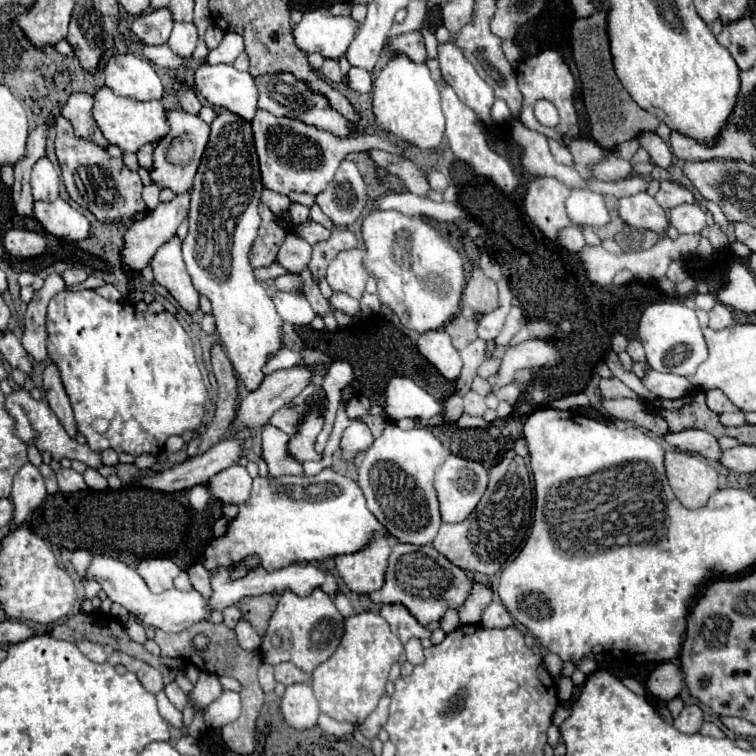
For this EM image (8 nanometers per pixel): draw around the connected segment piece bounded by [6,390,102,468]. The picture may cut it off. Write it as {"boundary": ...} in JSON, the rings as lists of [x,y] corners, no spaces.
{"boundary":[[[16,390],[16,392],[12,392],[6,398],[6,408],[8,408],[10,416],[16,420],[16,436],[20,440],[24,440],[26,444],[34,444],[40,452],[44,452],[44,450],[52,452],[52,458],[56,458],[56,460],[70,458],[70,460],[80,460],[80,462],[84,462],[86,466],[92,466],[92,468],[100,468],[102,466],[102,454],[100,452],[92,452],[86,444],[78,444],[74,438],[70,438],[66,434],[66,430],[62,428],[60,420],[48,408],[46,402],[34,400],[26,390]]]}

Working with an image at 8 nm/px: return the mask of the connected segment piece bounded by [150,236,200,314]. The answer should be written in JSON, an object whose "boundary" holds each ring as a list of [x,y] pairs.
{"boundary":[[[174,236],[170,242],[166,242],[162,248],[158,248],[150,266],[154,270],[154,280],[160,286],[164,286],[186,312],[192,314],[194,310],[198,310],[200,294],[196,292],[196,288],[186,272],[182,252],[180,252],[180,242],[182,240],[178,236]]]}

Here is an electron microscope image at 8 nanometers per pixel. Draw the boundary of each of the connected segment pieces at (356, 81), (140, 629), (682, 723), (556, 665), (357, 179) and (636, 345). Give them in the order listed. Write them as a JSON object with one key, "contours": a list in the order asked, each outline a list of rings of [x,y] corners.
{"contours":[[[[350,68],[350,70],[348,70],[348,80],[346,80],[346,84],[348,84],[350,90],[370,92],[370,88],[372,88],[372,76],[370,76],[366,70]]],[[[128,620],[128,622],[124,624],[124,628],[126,628],[128,636],[130,636],[134,642],[138,642],[138,644],[144,644],[144,642],[146,642],[146,632],[144,632],[144,626],[142,626],[140,622]]],[[[684,706],[684,710],[680,712],[678,718],[674,718],[674,728],[684,732],[684,734],[696,734],[698,732],[698,724],[702,724],[702,710],[698,706]]],[[[546,654],[546,656],[544,656],[544,664],[546,664],[546,670],[548,670],[552,676],[561,674],[563,661],[556,656],[556,654]]],[[[344,160],[332,182],[318,194],[318,206],[338,226],[350,226],[368,202],[366,184],[352,160]]],[[[630,340],[628,342],[628,348],[626,348],[626,352],[632,356],[632,360],[634,362],[646,362],[646,354],[644,354],[644,346],[638,342],[638,340]]]]}

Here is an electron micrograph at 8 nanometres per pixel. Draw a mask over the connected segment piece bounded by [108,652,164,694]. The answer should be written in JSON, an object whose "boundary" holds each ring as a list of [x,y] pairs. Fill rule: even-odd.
{"boundary":[[[114,652],[114,654],[108,656],[108,662],[114,664],[114,666],[116,664],[126,666],[126,670],[134,672],[138,676],[138,680],[144,684],[144,688],[148,688],[148,692],[152,692],[152,694],[158,694],[164,688],[162,674],[156,668],[152,668],[150,664],[142,662],[142,660],[136,660],[136,658],[132,658],[124,652]]]}

